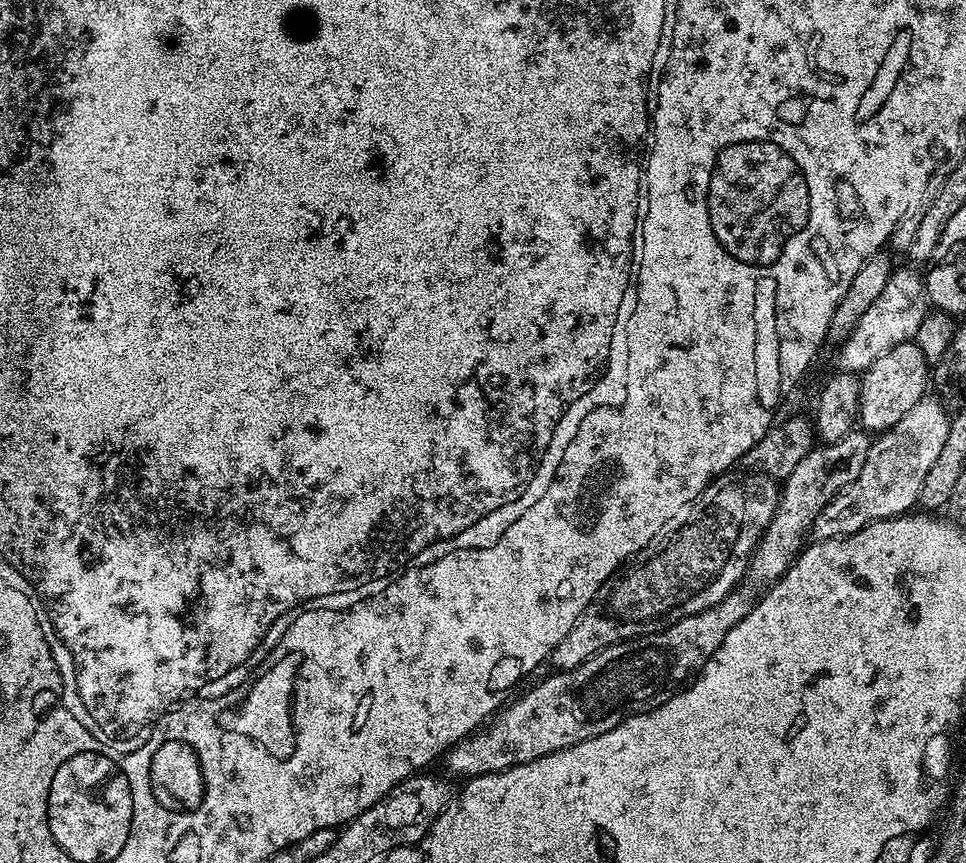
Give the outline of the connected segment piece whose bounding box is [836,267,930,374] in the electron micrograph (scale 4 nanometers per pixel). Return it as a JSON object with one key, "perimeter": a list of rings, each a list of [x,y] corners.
{"perimeter":[[[897,267],[892,273],[890,282],[886,282],[885,289],[881,296],[876,299],[862,314],[862,319],[858,321],[858,326],[850,334],[850,338],[844,340],[839,345],[836,356],[836,368],[841,372],[855,372],[863,374],[867,372],[882,354],[894,350],[894,346],[915,341],[918,334],[918,326],[922,326],[925,316],[930,311],[928,297],[926,295],[926,280],[912,268]]]}

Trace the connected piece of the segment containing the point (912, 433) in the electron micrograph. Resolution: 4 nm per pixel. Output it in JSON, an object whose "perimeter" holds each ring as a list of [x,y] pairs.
{"perimeter":[[[926,394],[911,410],[902,414],[894,427],[873,439],[862,474],[858,474],[858,478],[854,478],[854,482],[850,482],[850,486],[839,492],[824,507],[822,514],[814,518],[810,532],[816,540],[837,540],[840,536],[849,536],[875,520],[903,516],[919,505],[926,474],[930,466],[934,466],[938,454],[946,446],[946,436],[950,434],[950,412],[943,406],[935,395]]]}

